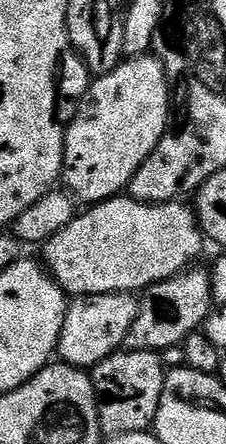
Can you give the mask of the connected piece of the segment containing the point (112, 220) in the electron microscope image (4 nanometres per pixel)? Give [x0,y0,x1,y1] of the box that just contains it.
[43,196,203,296]

